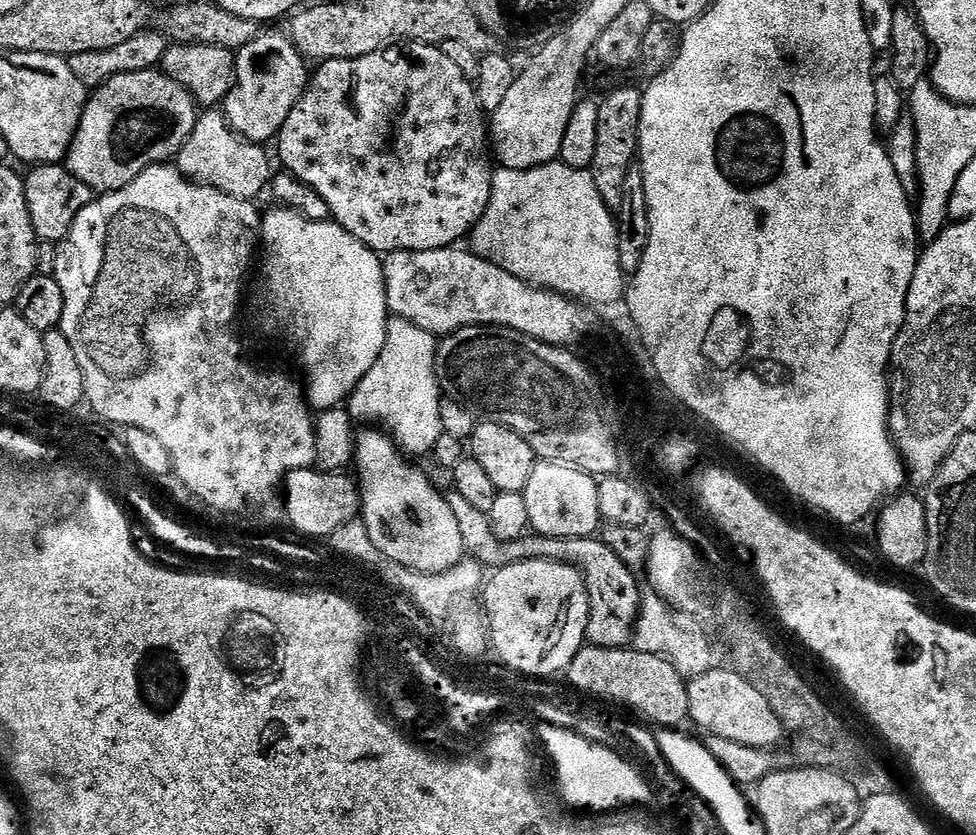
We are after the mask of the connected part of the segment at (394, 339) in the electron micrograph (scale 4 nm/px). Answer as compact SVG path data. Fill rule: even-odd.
M389 317L381 354L346 402L353 419L383 422L381 425L395 439L397 447L414 458L426 453L429 455L443 432L440 408L442 393L436 378L437 343L437 337L421 327L405 319Z

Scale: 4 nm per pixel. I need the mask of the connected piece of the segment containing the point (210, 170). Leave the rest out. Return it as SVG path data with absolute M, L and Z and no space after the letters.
M204 110L197 115L194 130L176 153L174 164L189 180L209 184L211 188L222 190L239 200L255 201L256 195L269 187L274 175L272 164L264 151L261 145L243 140L233 132L224 119L223 111Z

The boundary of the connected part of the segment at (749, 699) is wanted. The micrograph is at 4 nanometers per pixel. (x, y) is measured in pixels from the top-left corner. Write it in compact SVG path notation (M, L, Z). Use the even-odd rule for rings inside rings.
M714 666L706 674L687 681L691 723L704 728L705 733L722 734L722 738L730 738L730 742L761 750L775 749L775 744L786 735L786 729L759 687L747 679L751 680L743 671L731 672Z

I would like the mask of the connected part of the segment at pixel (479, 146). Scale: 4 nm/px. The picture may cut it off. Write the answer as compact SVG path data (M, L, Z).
M411 42L405 43L403 46L393 46L385 48L383 52L375 52L374 54L366 54L362 58L354 58L353 60L326 60L319 65L320 68L315 69L314 75L311 77L307 88L300 94L300 101L294 106L294 110L290 110L290 118L286 118L286 122L282 126L278 137L278 145L280 144L280 160L284 163L283 171L301 180L309 190L316 192L324 199L324 204L329 208L331 219L337 224L341 224L345 230L354 238L358 238L358 242L362 242L371 248L377 254L387 254L390 252L421 252L422 250L438 250L439 248L453 247L457 242L469 235L472 229L475 228L477 222L484 216L486 206L490 202L490 194L492 193L492 173L493 165L488 165L488 156L490 160L490 132L486 127L486 113L480 108L480 103L476 97L475 83L466 74L462 74L462 70L458 70L458 66L454 66L454 58L452 52L445 50L443 47L434 44L414 44Z

